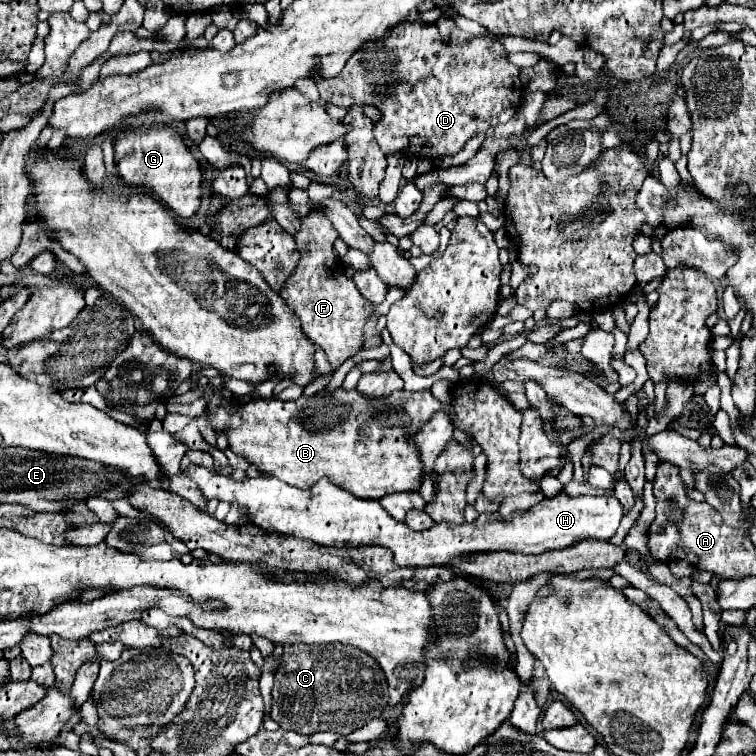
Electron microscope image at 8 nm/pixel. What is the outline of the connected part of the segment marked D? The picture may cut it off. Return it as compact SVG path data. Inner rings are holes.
M413 19L393 27L381 43L367 43L367 47L361 47L347 61L347 67L339 75L333 79L321 79L317 89L323 103L333 103L337 107L349 109L351 105L363 103L377 105L383 111L383 121L375 125L375 139L385 155L401 151L417 157L437 159L445 155L457 155L475 135L491 133L497 125L513 119L521 97L511 97L511 89L523 89L519 71L519 67L507 61L507 51L495 39L495 35L477 37L455 29L451 33L451 43L445 45L435 25Z

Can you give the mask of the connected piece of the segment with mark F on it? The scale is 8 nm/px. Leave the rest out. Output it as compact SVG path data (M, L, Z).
M311 211L309 215L301 217L301 227L293 237L299 249L299 263L291 273L291 277L285 281L285 285L281 287L279 295L297 313L305 335L325 351L335 371L343 361L347 361L361 349L363 339L361 329L363 323L367 321L367 315L378 309L380 313L377 315L387 315L391 305L404 297L406 292L398 287L390 288L388 296L380 306L374 306L367 299L363 299L353 279L345 275L345 267L343 263L339 263L339 257L333 251L333 241L339 235L331 227L331 223L327 223L327 217L319 211Z

